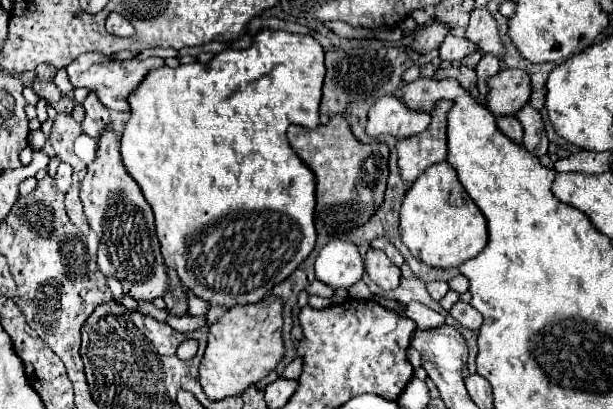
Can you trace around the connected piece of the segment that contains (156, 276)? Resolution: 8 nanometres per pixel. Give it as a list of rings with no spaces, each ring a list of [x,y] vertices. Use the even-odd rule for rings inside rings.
[[[106,127],[106,131],[102,131],[102,135],[98,137],[96,159],[90,163],[84,179],[80,181],[80,201],[84,205],[84,213],[88,217],[90,229],[100,239],[100,243],[98,243],[98,267],[100,267],[100,271],[106,277],[116,277],[122,283],[124,293],[134,297],[134,299],[152,301],[154,297],[162,297],[166,287],[168,287],[168,277],[164,273],[164,261],[162,261],[160,243],[158,243],[156,229],[154,229],[152,207],[148,205],[138,183],[130,177],[130,173],[126,171],[126,167],[122,163],[118,137],[116,137],[112,127]]]

